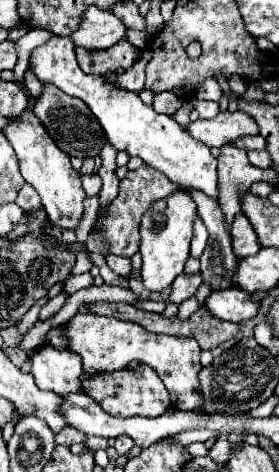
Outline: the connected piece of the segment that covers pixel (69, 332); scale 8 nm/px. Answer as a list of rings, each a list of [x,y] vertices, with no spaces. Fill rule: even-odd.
[[[77,313],[65,323],[65,339],[71,351],[79,353],[83,357],[83,369],[85,373],[99,373],[99,371],[115,371],[125,367],[131,361],[147,363],[165,383],[171,405],[181,411],[195,411],[201,407],[201,389],[199,389],[199,345],[195,339],[185,337],[165,337],[165,335],[153,335],[145,333],[137,323],[119,321],[115,317],[103,317],[95,313]]]

